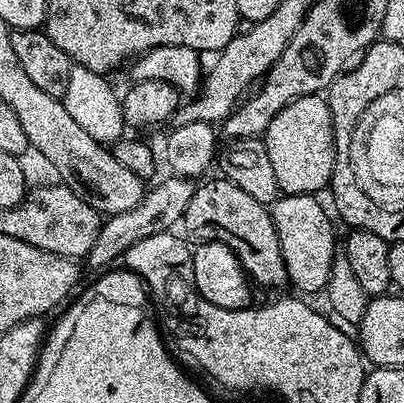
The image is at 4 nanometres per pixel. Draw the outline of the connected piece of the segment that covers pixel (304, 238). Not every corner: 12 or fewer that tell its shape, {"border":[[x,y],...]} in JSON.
{"border":[[313,195],[281,196],[272,219],[289,282],[325,290],[335,226]]}

